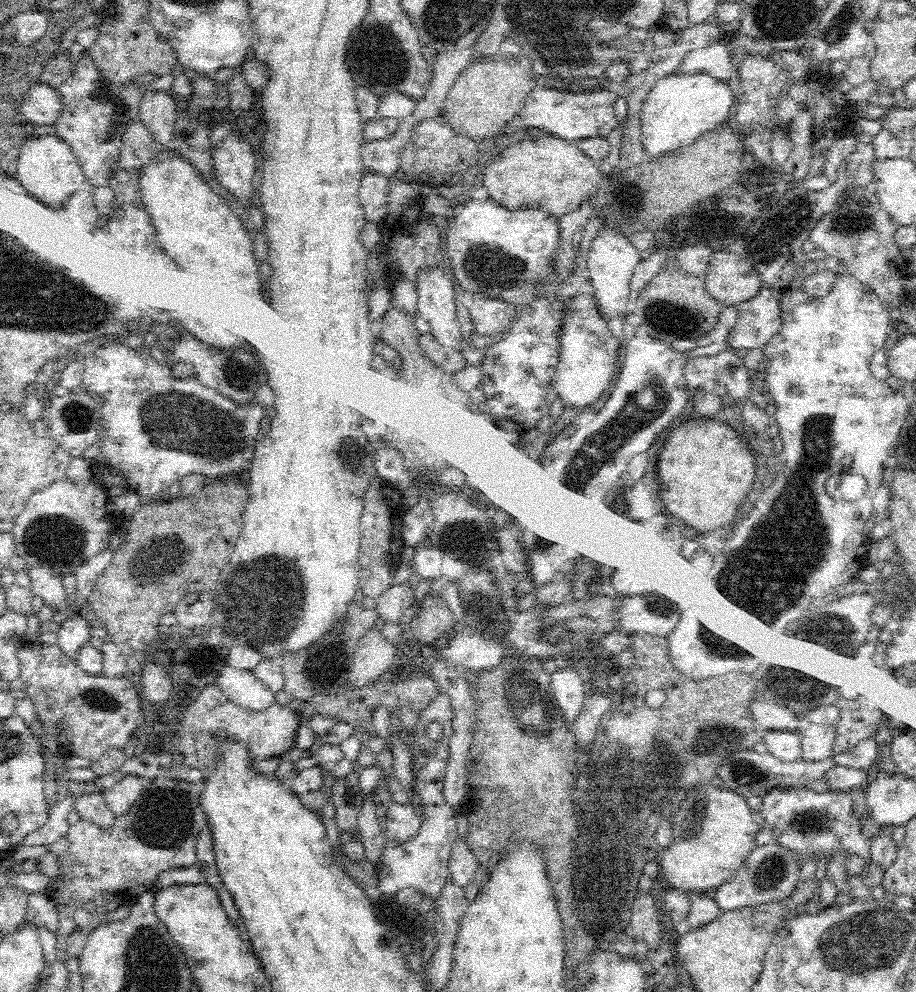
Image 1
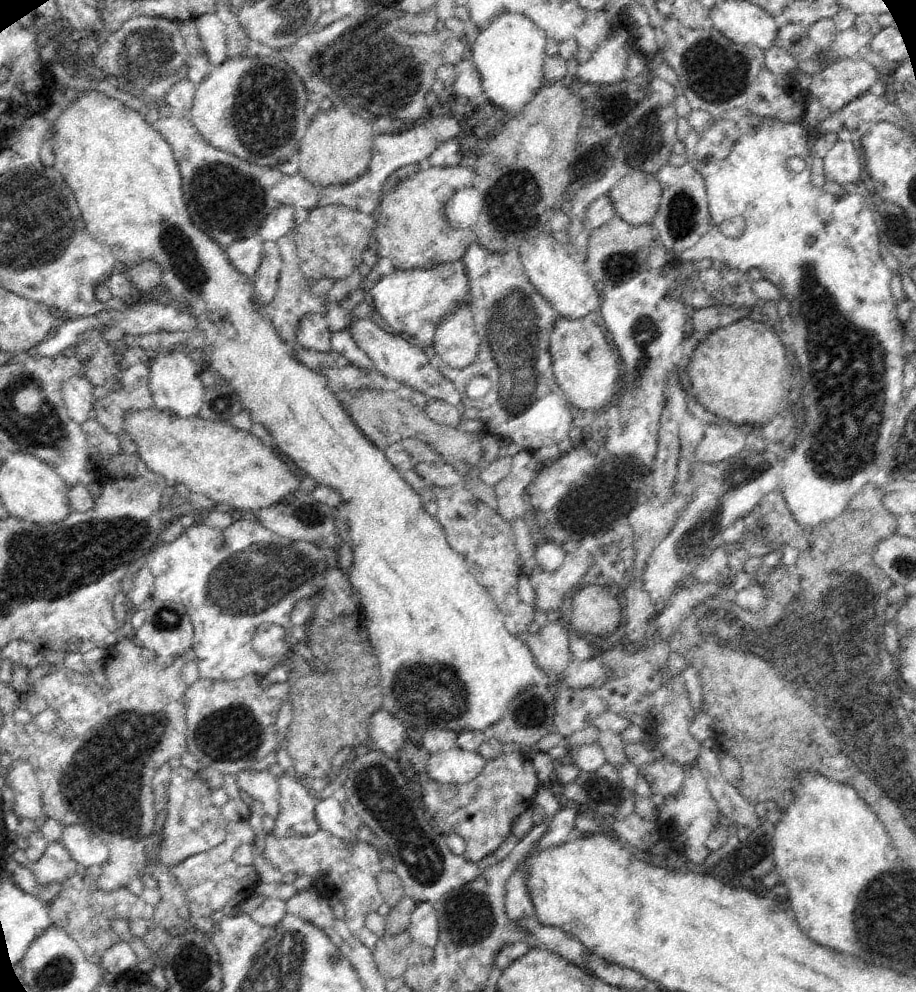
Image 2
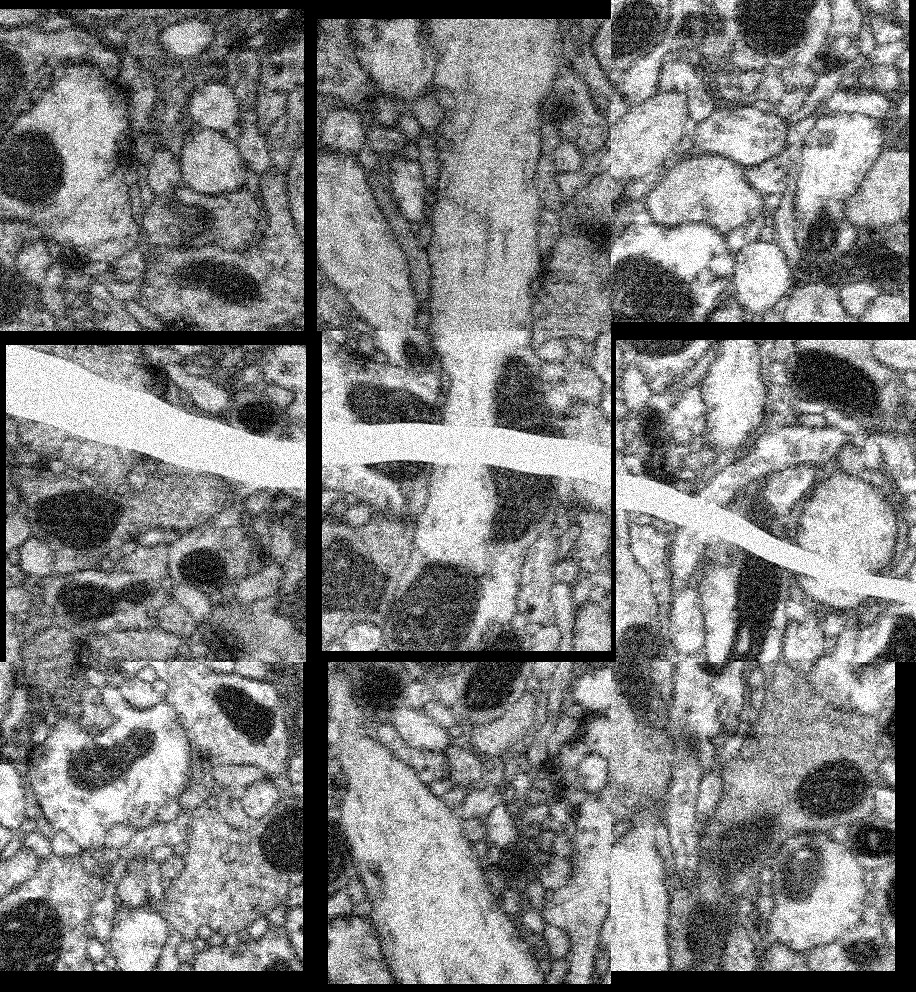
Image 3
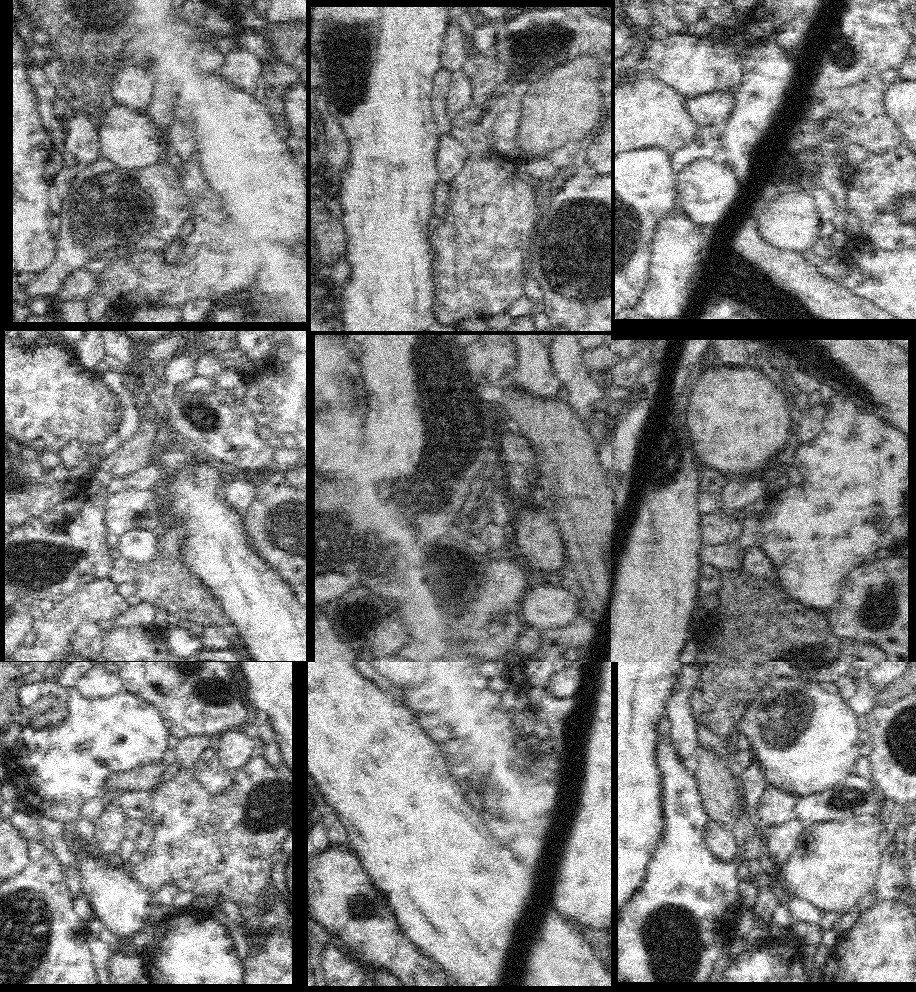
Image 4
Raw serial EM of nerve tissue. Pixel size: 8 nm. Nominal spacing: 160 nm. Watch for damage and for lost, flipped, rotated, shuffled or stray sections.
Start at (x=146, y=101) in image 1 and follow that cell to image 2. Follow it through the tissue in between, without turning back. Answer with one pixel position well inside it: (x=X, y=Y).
(x=78, y=394)

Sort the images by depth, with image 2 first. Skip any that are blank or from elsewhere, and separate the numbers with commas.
2, 1, 3, 4

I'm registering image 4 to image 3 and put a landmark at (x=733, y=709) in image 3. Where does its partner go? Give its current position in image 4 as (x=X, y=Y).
(x=676, y=610)

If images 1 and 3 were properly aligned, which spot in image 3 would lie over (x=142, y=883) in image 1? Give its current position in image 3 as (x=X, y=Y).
(x=269, y=897)

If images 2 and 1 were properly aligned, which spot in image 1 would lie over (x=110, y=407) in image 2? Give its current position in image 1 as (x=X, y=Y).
(x=165, y=164)

